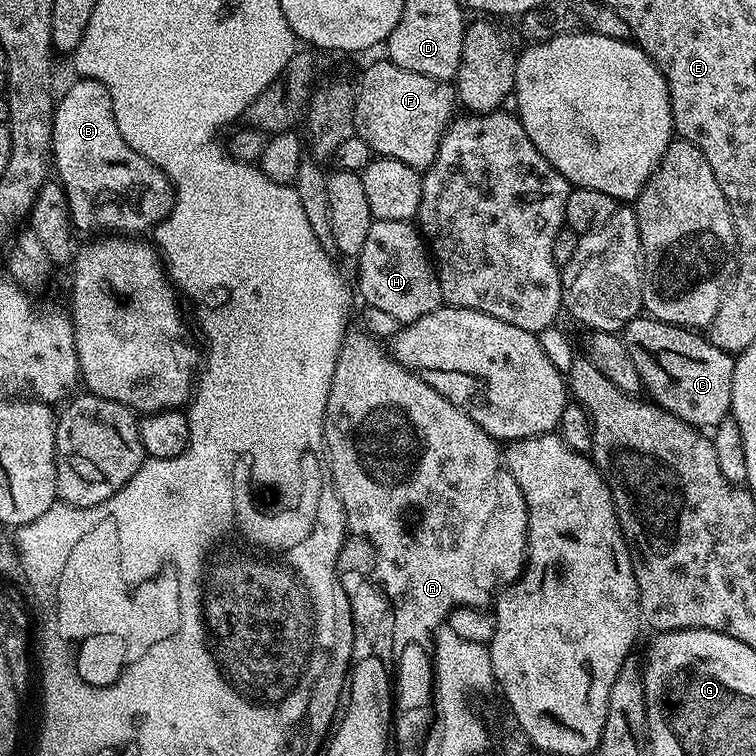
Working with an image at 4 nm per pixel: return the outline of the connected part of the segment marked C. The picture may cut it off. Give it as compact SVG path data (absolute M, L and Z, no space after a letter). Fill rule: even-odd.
M647 314L635 316L622 330L622 339L638 366L641 385L665 412L701 430L715 429L729 419L736 365L733 353L723 352L699 331L654 320Z

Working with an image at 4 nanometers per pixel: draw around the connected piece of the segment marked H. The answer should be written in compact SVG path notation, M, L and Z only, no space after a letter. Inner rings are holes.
M373 220L358 263L360 292L365 300L363 303L390 314L390 318L394 318L400 325L414 322L441 307L440 278L430 249L415 223L406 220Z

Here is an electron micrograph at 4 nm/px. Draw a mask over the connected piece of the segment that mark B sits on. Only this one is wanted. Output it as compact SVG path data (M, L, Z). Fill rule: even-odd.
M76 78L76 81L65 90L64 93L59 93L56 100L56 113L54 114L54 126L52 127L52 162L54 172L58 175L58 181L61 187L64 188L65 196L68 199L68 210L72 218L73 229L77 233L80 232L108 232L104 234L115 234L120 238L135 237L135 232L144 232L155 229L160 221L165 220L168 212L172 208L174 193L172 191L172 183L168 181L168 175L164 173L158 166L151 164L146 158L142 158L142 154L138 154L138 150L134 150L130 146L126 146L126 142L122 138L122 133L118 131L118 122L114 122L114 106L110 94L106 90L106 86L102 86L102 82L90 80L87 78Z

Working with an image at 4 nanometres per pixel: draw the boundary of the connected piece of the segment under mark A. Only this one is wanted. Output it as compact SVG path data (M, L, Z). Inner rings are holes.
M352 326L344 333L342 346L338 350L338 362L334 366L334 378L330 382L330 394L326 398L324 415L324 447L326 449L326 468L330 473L330 483L336 490L336 496L344 507L344 518L349 533L365 536L376 551L376 576L379 587L392 601L394 618L430 618L434 622L445 623L446 617L454 608L487 607L499 591L518 580L525 571L528 542L528 508L524 497L516 492L504 508L510 514L499 526L494 524L500 506L500 472L502 476L502 448L492 439L482 426L478 426L458 406L451 404L438 390L434 390L416 373L404 368L384 348L379 339L363 327Z

